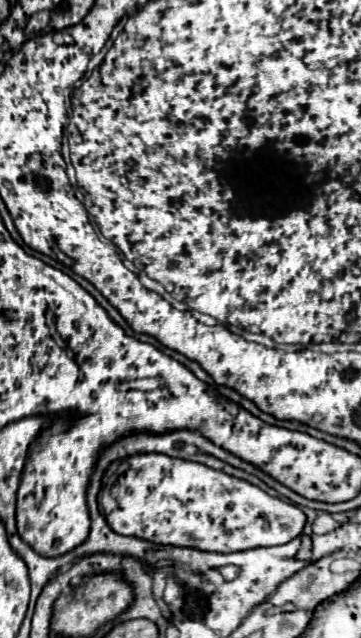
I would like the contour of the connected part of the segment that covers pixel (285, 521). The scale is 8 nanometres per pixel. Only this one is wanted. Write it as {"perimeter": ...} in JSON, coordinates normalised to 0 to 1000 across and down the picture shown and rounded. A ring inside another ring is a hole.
{"perimeter":[[[371,712],[355,715],[355,737],[316,755],[305,774],[327,793],[305,806],[305,828],[321,837],[377,840],[427,853],[526,856],[576,865],[665,865],[715,856],[770,856],[814,846],[848,824],[848,806],[765,777],[737,774],[715,762],[659,752],[565,727],[471,718],[454,712]]]}

